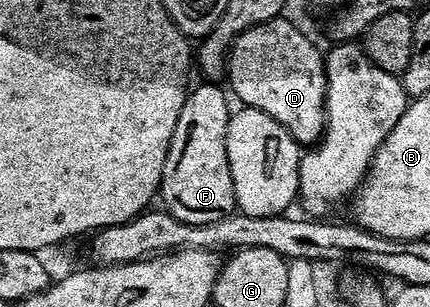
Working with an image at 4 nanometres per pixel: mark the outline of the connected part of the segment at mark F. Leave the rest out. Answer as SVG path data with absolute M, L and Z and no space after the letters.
M203 81L200 87L192 86L188 90L185 105L181 105L181 117L177 117L177 125L169 141L169 153L165 157L165 169L159 182L158 198L163 199L162 210L167 211L177 221L189 225L216 223L236 214L237 211L233 177L229 173L229 157L225 149L225 133L233 111L232 108L227 108L228 92L223 92L219 86L220 84L215 81Z

